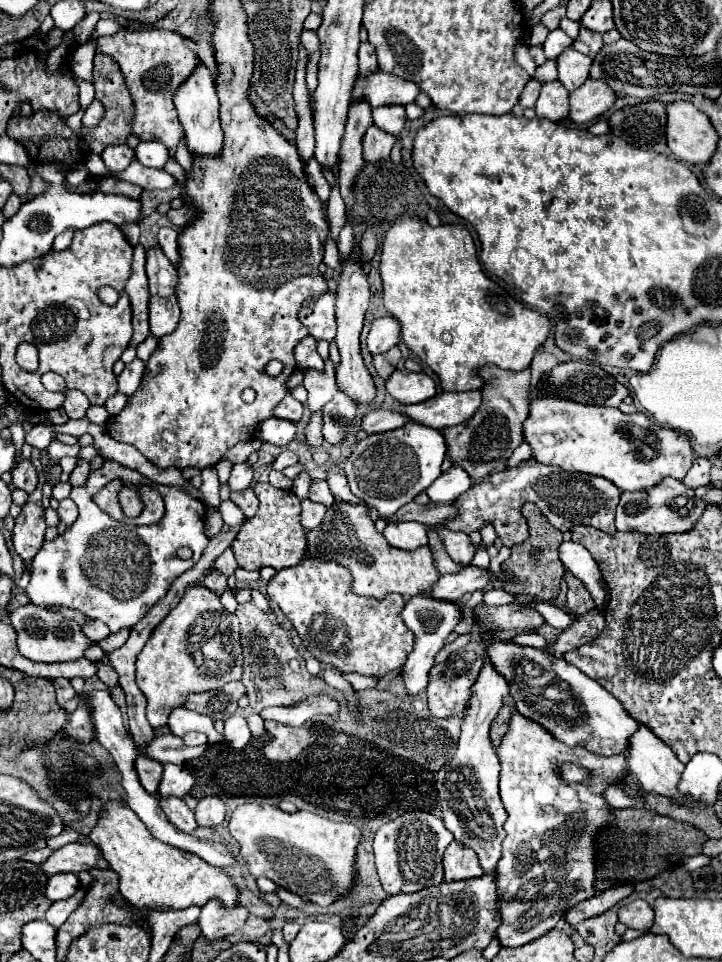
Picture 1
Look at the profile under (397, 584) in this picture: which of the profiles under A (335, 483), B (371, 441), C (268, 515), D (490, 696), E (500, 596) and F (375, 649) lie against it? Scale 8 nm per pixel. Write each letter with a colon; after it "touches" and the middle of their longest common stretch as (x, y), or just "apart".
A: touches (347, 500)
B: touches (377, 529)
C: touches (304, 544)
D: apart
E: apart
F: touches (351, 578)

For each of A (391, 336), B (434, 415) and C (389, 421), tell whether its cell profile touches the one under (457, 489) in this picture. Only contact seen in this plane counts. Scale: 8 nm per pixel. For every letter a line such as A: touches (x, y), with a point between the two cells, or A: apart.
A: apart
B: apart
C: apart

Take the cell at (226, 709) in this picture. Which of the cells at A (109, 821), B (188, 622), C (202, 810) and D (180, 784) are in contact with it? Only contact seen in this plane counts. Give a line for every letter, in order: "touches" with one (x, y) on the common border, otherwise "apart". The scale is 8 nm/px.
A: apart
B: touches (207, 690)
C: apart
D: apart

